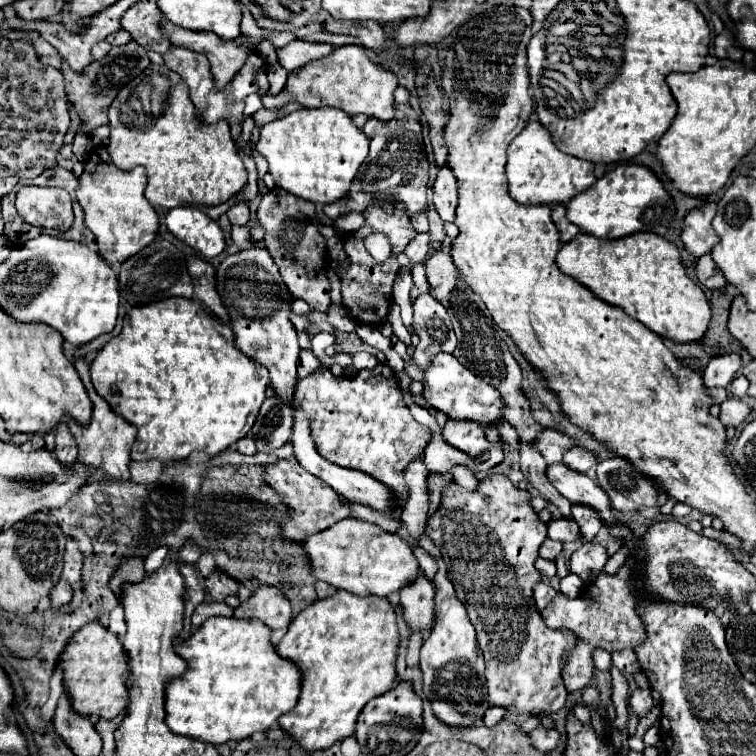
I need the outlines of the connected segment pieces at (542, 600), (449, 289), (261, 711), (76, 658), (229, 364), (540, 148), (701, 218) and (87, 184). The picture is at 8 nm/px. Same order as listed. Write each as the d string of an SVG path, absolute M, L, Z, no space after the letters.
M537 583L535 585L535 591L533 591L533 599L535 599L535 605L539 607L539 609L543 609L547 603L551 603L551 599L557 595L557 591L551 587L551 585L547 585L547 583Z
M449 237L443 239L441 249L435 251L425 261L425 267L427 267L427 281L431 285L429 293L435 299L439 299L439 303L443 303L443 307L447 309L447 313L451 315L451 321L453 321L453 329L455 329L455 335L457 335L457 341L459 341L459 345L453 351L453 355L459 359L459 363L463 363L463 367L467 367L471 373L477 373L483 381L487 381L489 385L493 385L501 393L501 397L505 401L503 415L517 429L517 433L521 435L519 455L521 455L521 471L523 471L525 479L541 493L543 499L547 499L549 503L553 503L563 513L563 517L569 517L571 515L569 501L563 499L553 489L551 483L547 483L547 477L545 477L547 463L539 455L539 451L535 451L531 447L531 441L543 431L543 427L531 417L529 401L523 397L523 391L521 391L521 369L515 363L515 359L511 357L509 349L507 349L505 335L495 327L495 323L491 319L491 313L487 311L485 303L479 299L479 295L475 295L471 291L471 287L467 287L467 283L463 281L463 277L459 275L459 271L457 269L437 269L437 265L455 265L453 259L451 259L451 239Z
M209 617L189 639L175 645L175 653L185 659L187 669L179 679L167 679L167 727L185 737L203 739L213 745L227 741L243 741L255 731L267 731L281 713L295 707L301 687L301 675L293 663L279 657L269 641L271 629L257 619Z
M87 623L69 637L65 649L61 651L59 667L63 671L63 687L77 715L99 715L103 719L115 719L127 707L127 655L117 635L105 627L99 627L99 623Z
M171 297L145 307L135 307L127 313L121 335L113 337L91 363L91 381L109 407L137 427L131 459L159 459L161 463L167 463L167 459L187 459L195 451L213 457L243 439L253 427L259 407L265 401L269 373L263 365L247 359L247 355L235 347L231 325L209 313L203 303L197 299Z
M531 119L525 129L509 143L509 151L507 151L507 181L509 181L509 195L513 199L517 199L523 205L555 205L555 203L569 203L575 195L583 193L587 187L591 187L595 183L595 175L593 175L593 163L591 161L581 161L577 157L571 157L567 153L561 153L553 141L551 135L545 127L541 127L541 123L537 123L535 119Z
M707 203L701 209L693 209L683 219L683 231L681 241L685 249L693 257L701 257L713 249L713 245L719 241L715 231L711 229L711 219L715 217L715 203Z
M89 161L79 181L81 185L77 189L77 201L83 209L85 225L95 235L99 255L109 265L123 263L123 259L137 255L143 247L147 247L147 243L155 239L159 233L159 217L143 195L147 185L143 167L121 171L113 163L97 165Z

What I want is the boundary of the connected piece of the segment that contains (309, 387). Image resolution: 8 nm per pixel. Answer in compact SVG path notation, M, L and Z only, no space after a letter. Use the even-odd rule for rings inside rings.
M381 363L373 371L359 371L355 377L343 379L333 379L329 369L313 371L299 381L295 403L309 415L311 435L317 451L325 459L379 479L397 497L407 501L403 471L411 459L423 457L425 447L431 441L431 429L417 423L409 413L389 365Z

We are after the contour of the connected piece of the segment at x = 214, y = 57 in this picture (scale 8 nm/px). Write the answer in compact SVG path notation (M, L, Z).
M169 21L163 25L163 33L175 45L205 53L213 65L215 87L219 87L219 89L231 81L231 77L247 61L247 55L251 55L251 51L255 51L255 47L257 47L245 35L239 35L233 41L225 41L209 31L187 31L183 27L175 27Z

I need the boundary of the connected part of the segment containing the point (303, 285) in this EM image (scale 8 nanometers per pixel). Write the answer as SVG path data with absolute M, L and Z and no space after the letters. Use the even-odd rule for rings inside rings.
M275 189L263 195L259 209L257 209L257 219L267 231L265 243L267 251L271 253L273 261L279 267L279 273L293 297L299 297L307 301L307 305L313 311L327 311L327 291L329 291L329 281L325 277L325 237L317 229L315 221L315 205L299 199L287 191Z

